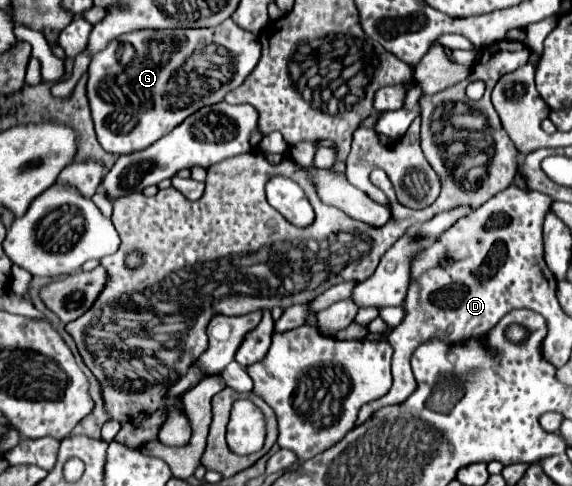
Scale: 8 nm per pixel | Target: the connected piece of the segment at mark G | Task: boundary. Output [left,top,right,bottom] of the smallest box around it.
[88,18,260,156]

